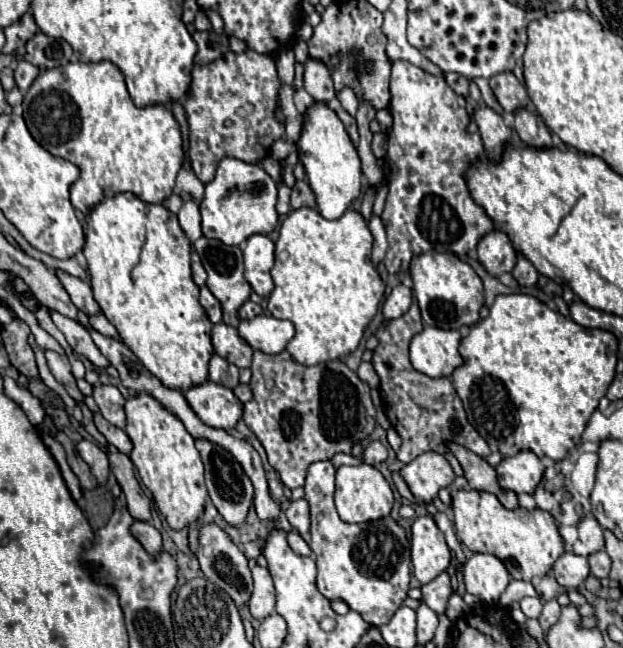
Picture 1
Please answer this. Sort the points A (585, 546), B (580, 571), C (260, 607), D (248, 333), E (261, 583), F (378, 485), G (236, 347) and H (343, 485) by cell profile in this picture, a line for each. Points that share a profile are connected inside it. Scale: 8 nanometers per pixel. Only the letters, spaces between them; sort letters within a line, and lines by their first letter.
A
B
C E
D
F H
G

